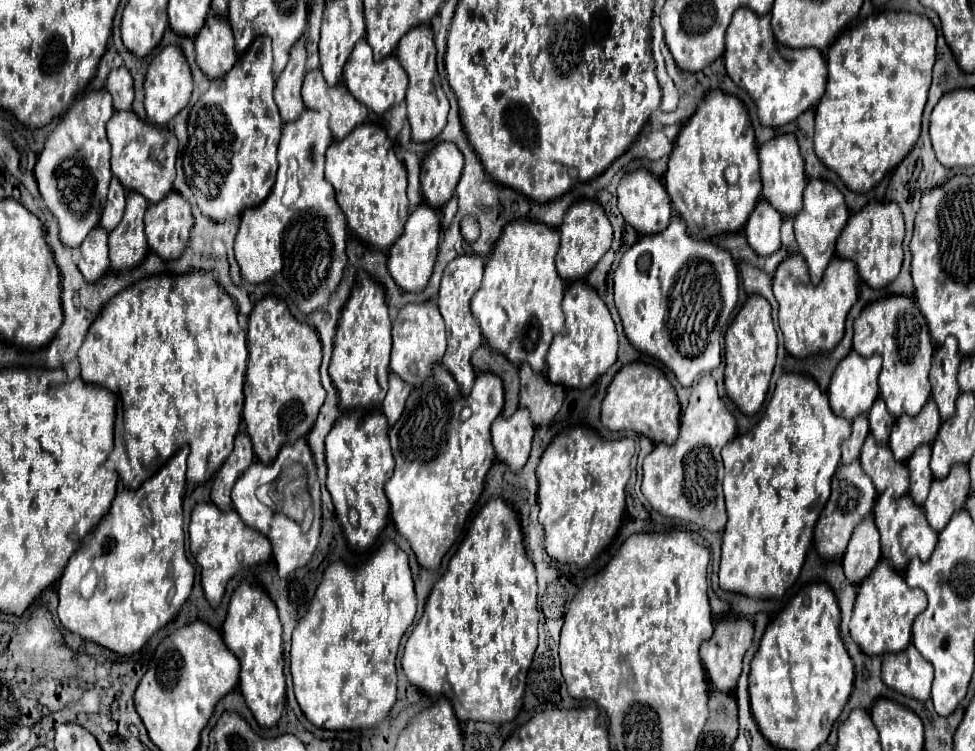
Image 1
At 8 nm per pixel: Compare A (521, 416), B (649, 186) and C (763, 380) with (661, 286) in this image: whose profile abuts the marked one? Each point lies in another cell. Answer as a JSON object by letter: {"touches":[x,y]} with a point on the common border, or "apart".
{"A":"apart","B":{"touches":[658,231]},"C":{"touches":[725,331]}}

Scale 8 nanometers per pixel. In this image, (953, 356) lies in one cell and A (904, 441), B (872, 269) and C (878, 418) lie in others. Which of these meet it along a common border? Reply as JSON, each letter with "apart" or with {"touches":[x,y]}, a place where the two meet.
{"A":{"touches":[937,408]},"B":"apart","C":"apart"}

